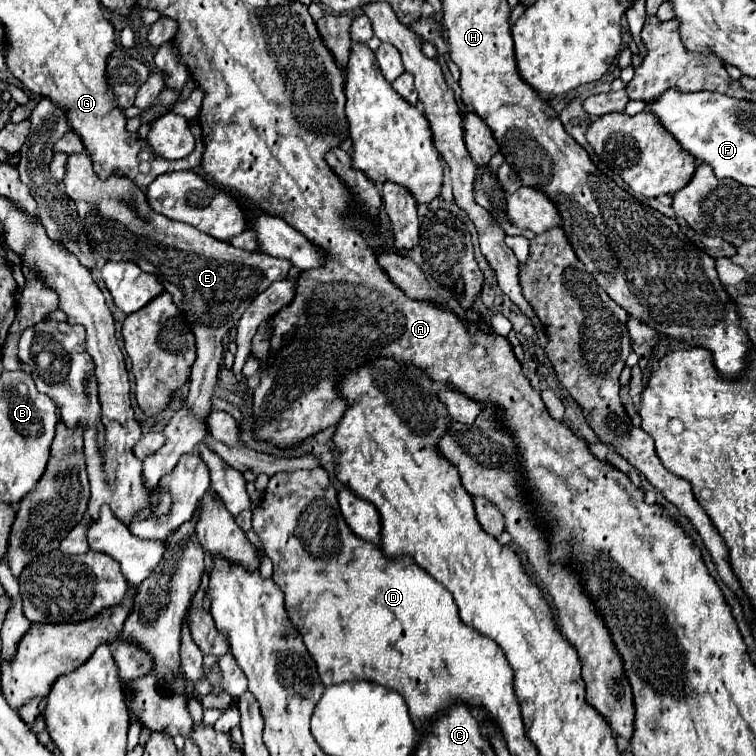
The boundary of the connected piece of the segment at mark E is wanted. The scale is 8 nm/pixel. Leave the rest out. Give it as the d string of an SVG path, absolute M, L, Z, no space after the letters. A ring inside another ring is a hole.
M74 153L68 157L66 161L66 177L64 177L64 185L66 185L66 193L74 199L76 209L80 219L86 223L86 227L90 227L90 245L98 257L100 263L104 261L132 261L138 263L142 271L152 271L154 275L158 275L160 283L164 283L164 289L170 291L176 307L184 313L186 321L190 323L194 335L196 335L196 345L198 345L198 357L196 363L192 367L192 375L190 375L190 393L186 399L186 407L182 407L178 413L174 413L174 417L170 419L170 423L164 429L166 435L166 443L160 447L160 451L156 451L154 455L150 455L148 459L144 459L144 479L148 487L156 487L160 477L170 473L172 467L176 467L178 459L186 453L196 451L200 437L204 439L204 435L208 433L208 425L206 425L206 417L208 411L212 411L212 397L214 397L214 389L216 389L216 375L218 375L218 367L222 361L222 339L226 337L226 333L236 327L236 323L240 321L240 317L244 315L244 311L248 309L248 305L262 293L268 289L268 285L272 283L268 279L268 269L278 269L274 281L286 279L292 261L288 259L276 259L268 253L262 251L244 251L244 249L236 249L226 241L218 241L202 231L198 231L192 225L180 223L180 221L172 221L156 211L150 209L146 195L136 189L132 185L132 181L124 179L124 177L110 177L108 181L102 181L98 175L94 175L92 163L88 159L86 153ZM130 201L134 201L136 211L132 211L128 205Z

